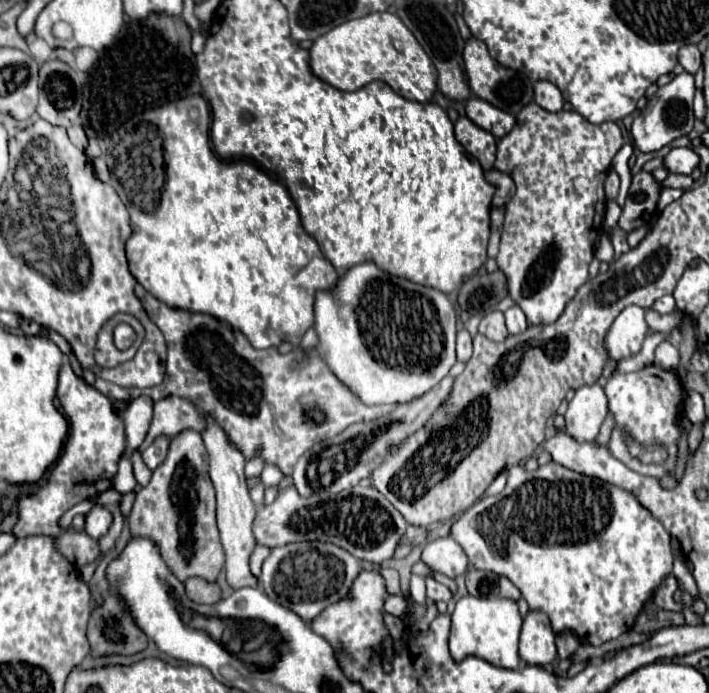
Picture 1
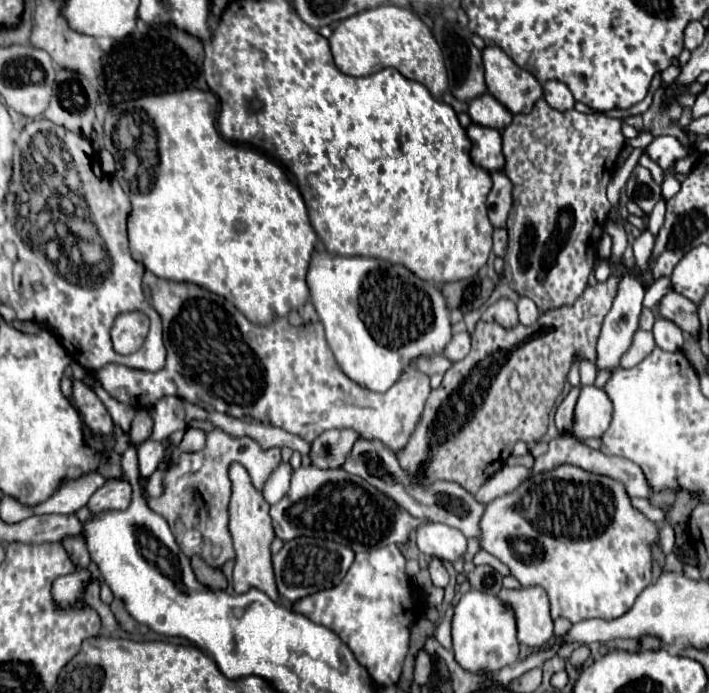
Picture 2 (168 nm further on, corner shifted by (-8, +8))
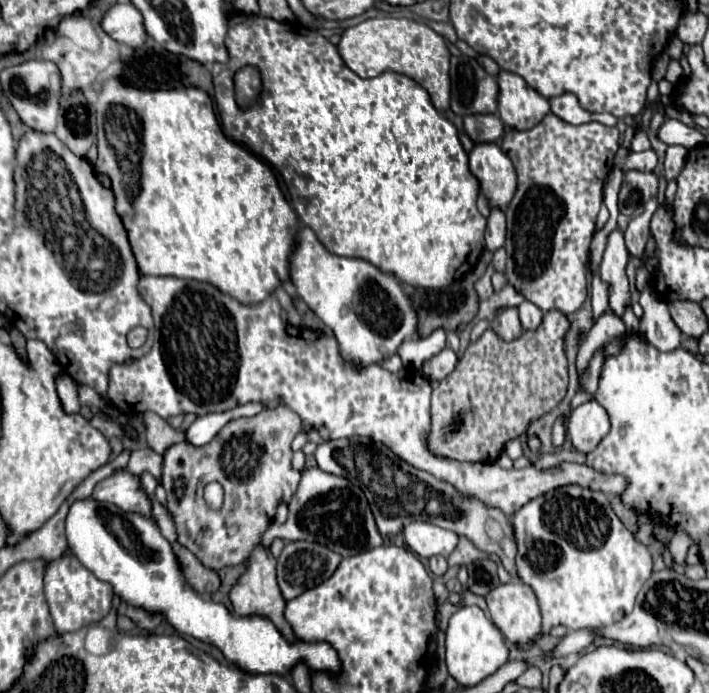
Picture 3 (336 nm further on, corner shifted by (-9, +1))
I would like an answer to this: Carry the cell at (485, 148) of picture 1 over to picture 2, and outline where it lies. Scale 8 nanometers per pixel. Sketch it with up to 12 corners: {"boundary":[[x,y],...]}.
{"boundary":[[468,127],[474,165],[504,171],[502,139],[496,129]]}

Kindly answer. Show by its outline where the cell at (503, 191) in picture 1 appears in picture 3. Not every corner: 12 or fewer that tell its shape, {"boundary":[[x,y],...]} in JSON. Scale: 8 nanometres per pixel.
{"boundary":[[491,208],[485,246],[495,252],[505,244],[505,212]]}

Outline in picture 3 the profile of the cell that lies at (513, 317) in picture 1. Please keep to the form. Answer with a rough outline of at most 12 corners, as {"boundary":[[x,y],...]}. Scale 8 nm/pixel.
{"boundary":[[525,300],[519,318],[525,330],[541,324],[543,312]]}

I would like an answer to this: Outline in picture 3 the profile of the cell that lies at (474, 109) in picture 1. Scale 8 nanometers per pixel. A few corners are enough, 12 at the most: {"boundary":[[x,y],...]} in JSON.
{"boundary":[[497,114],[465,116],[473,142],[495,142],[503,134]]}

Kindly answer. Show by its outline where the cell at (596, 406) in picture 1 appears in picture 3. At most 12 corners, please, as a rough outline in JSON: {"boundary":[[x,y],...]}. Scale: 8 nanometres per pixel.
{"boundary":[[589,400],[571,410],[567,436],[589,454],[609,432],[609,416]]}

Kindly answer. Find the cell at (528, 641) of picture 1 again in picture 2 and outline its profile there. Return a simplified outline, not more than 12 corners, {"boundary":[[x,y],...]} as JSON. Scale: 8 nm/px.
{"boundary":[[542,587],[500,589],[518,641],[540,649],[554,637]]}

